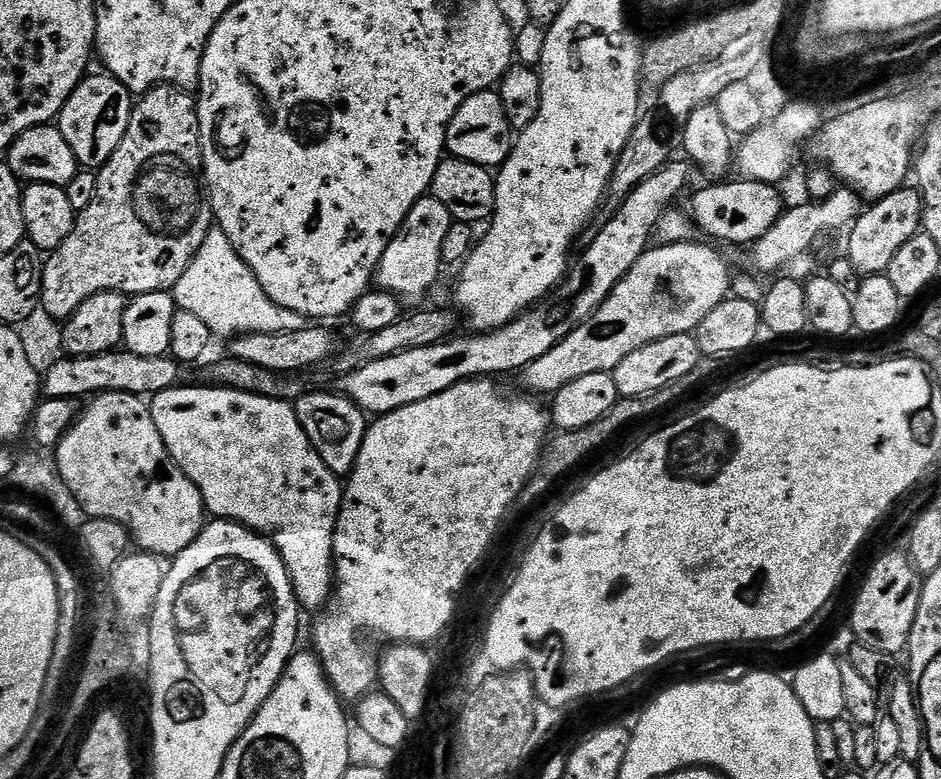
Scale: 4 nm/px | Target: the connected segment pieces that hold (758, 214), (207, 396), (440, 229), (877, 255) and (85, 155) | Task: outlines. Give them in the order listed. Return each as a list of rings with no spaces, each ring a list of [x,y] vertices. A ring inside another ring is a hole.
[[[735,179],[712,182],[709,188],[698,189],[692,196],[691,221],[700,232],[704,231],[709,236],[709,241],[721,240],[724,244],[752,246],[778,222],[786,204],[780,201],[779,187],[764,184],[760,180]]]
[[[207,386],[208,388],[184,387],[167,388],[158,393],[157,396],[151,397],[150,400],[154,426],[158,426],[158,434],[162,434],[162,442],[166,446],[166,450],[172,455],[177,466],[188,475],[190,482],[194,482],[194,486],[198,486],[198,490],[204,499],[205,509],[215,519],[231,520],[233,524],[241,524],[243,528],[249,528],[250,531],[257,532],[259,536],[267,536],[271,539],[272,545],[278,550],[278,554],[290,574],[292,589],[301,609],[323,609],[327,605],[334,587],[332,547],[334,546],[334,534],[336,533],[340,504],[344,500],[341,477],[334,475],[326,466],[326,462],[322,462],[322,458],[318,454],[318,450],[314,450],[310,438],[306,438],[306,430],[302,430],[302,426],[296,417],[296,409],[289,401],[273,400],[270,396],[256,396],[252,392],[239,392],[233,388],[221,388],[219,386]]]
[[[431,194],[421,196],[410,214],[406,214],[395,238],[386,246],[386,254],[382,254],[380,265],[376,268],[375,283],[397,298],[426,295],[440,276],[440,268],[444,264],[442,242],[446,242],[446,234],[450,234],[452,223],[450,210],[446,210],[438,198]]]
[[[905,186],[894,190],[886,198],[869,203],[847,229],[848,252],[846,258],[861,277],[887,273],[894,254],[921,231],[924,218],[924,198],[915,187]]]
[[[107,74],[92,75],[85,75],[74,94],[70,94],[58,117],[62,138],[66,138],[70,150],[74,150],[77,165],[84,170],[103,168],[114,150],[118,150],[126,134],[126,126],[130,126],[134,107],[133,93],[129,92],[126,86],[122,86],[122,82]]]

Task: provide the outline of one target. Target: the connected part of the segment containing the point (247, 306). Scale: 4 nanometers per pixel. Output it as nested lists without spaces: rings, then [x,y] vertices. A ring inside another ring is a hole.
[[[218,226],[206,234],[206,242],[202,242],[198,254],[194,254],[190,266],[186,266],[186,274],[178,278],[174,295],[177,309],[195,314],[202,322],[206,322],[216,338],[250,334],[276,335],[279,332],[302,330],[310,324],[309,317],[300,316],[294,310],[286,310],[269,298],[258,278],[254,278],[250,266],[242,262],[230,238],[226,238]]]

